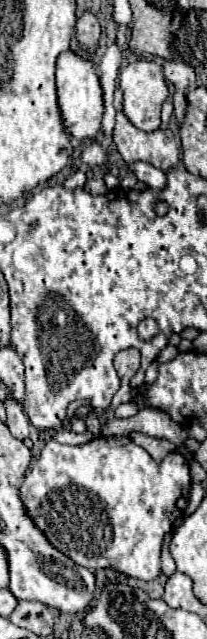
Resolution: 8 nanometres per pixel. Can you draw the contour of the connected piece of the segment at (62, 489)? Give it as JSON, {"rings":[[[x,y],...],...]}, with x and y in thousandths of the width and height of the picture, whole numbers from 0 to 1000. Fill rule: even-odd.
{"rings":[[[469,684],[411,696],[295,696],[246,687],[150,725],[101,759],[101,781],[121,781],[140,806],[159,806],[256,856],[333,869],[372,884],[440,894],[546,887],[623,903],[729,909],[778,894],[787,840],[826,831],[836,815],[889,804],[913,765],[913,725],[845,706],[787,721],[749,721],[623,684]]]}

